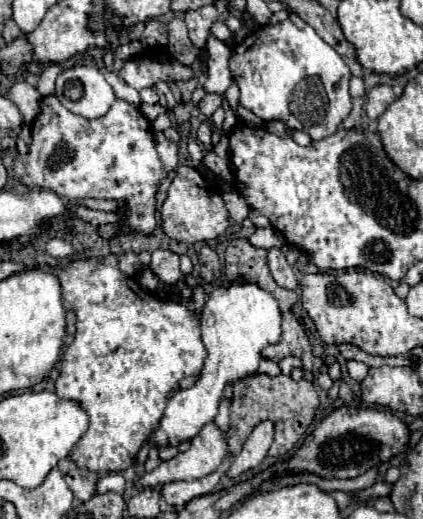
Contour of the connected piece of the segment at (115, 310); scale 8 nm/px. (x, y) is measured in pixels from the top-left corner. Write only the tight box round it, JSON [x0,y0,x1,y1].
[55,254,205,474]

